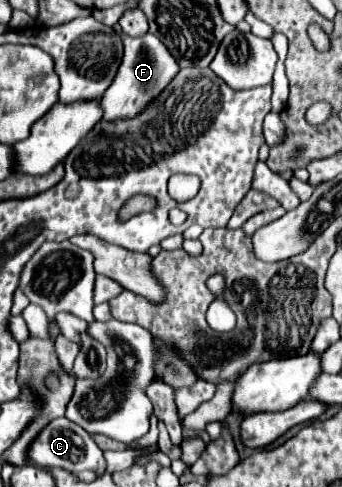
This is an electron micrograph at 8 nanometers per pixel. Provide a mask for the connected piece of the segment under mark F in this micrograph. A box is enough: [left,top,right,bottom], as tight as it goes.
[101,33,179,121]

